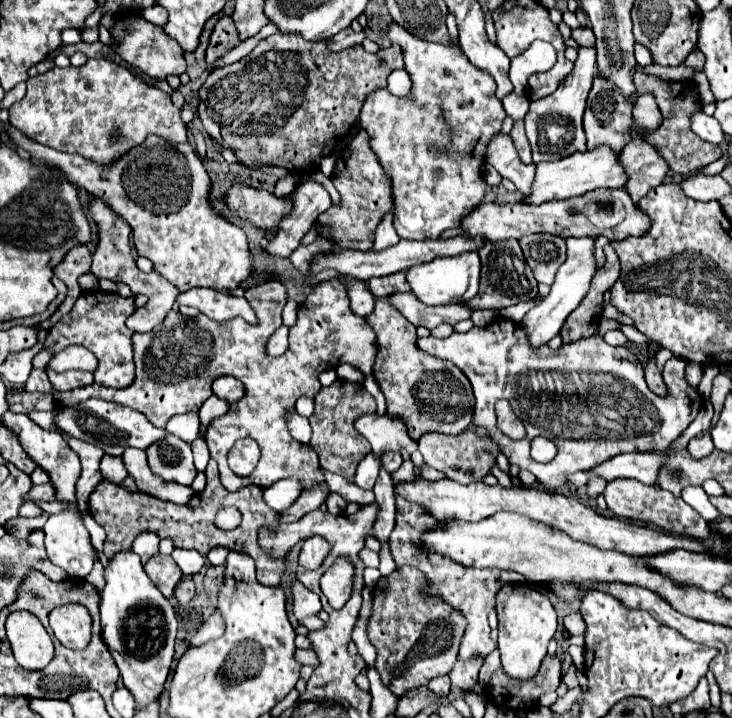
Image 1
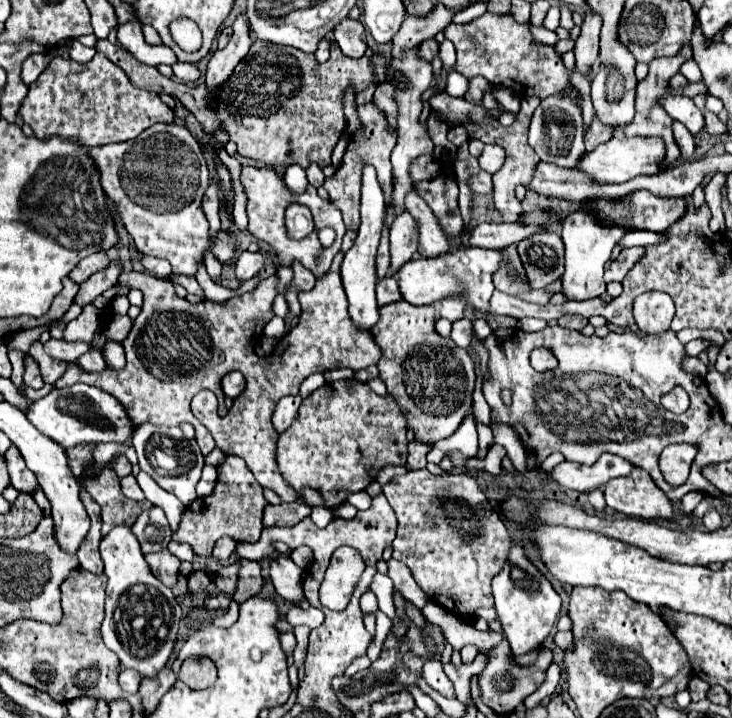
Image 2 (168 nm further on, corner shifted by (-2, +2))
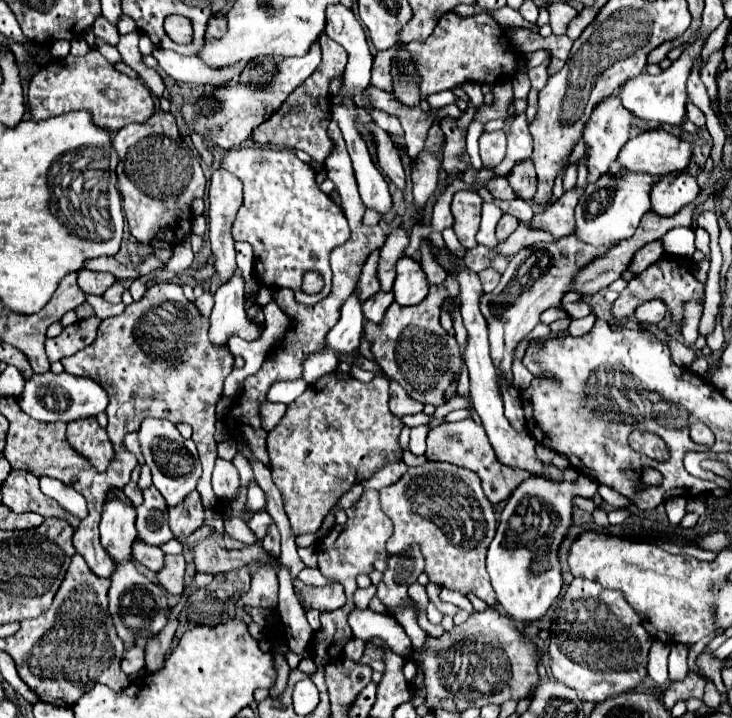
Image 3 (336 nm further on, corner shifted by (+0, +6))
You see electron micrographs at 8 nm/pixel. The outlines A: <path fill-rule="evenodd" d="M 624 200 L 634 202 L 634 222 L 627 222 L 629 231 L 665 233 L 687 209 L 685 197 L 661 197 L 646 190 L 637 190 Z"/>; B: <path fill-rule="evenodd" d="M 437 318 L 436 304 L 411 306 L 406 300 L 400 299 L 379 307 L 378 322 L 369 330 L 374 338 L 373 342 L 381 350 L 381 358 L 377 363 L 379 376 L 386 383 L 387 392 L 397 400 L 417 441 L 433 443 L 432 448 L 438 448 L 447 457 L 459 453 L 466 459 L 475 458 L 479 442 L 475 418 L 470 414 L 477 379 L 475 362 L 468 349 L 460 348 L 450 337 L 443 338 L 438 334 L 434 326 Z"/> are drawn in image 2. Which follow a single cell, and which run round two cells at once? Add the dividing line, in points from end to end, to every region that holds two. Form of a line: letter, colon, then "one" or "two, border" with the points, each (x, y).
A: one
B: two, border (469, 414), (448, 436), (442, 437), (433, 443)

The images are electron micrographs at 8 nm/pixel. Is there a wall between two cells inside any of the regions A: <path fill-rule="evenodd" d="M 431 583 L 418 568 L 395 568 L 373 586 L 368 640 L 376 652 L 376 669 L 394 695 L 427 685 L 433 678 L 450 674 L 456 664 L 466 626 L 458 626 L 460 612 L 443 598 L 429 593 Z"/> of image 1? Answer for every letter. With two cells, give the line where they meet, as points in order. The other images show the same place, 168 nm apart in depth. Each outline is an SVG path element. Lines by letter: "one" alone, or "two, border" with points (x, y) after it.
A: one

